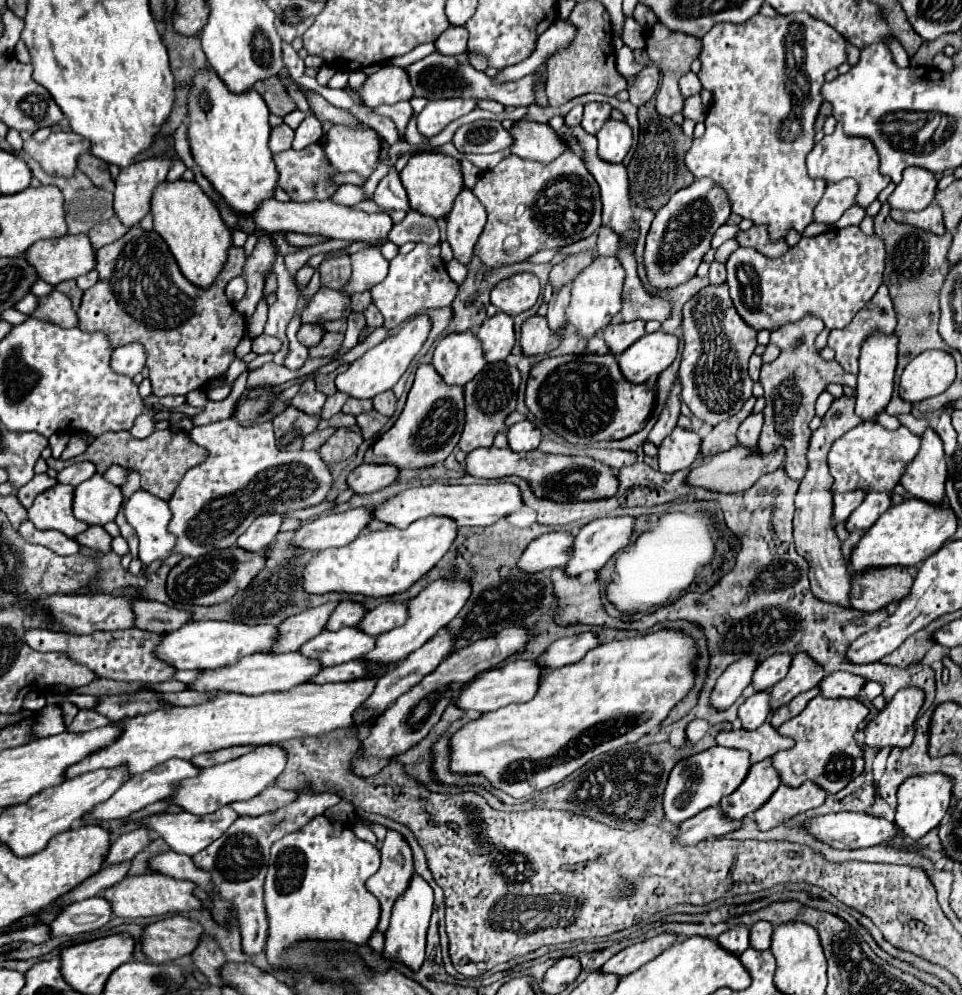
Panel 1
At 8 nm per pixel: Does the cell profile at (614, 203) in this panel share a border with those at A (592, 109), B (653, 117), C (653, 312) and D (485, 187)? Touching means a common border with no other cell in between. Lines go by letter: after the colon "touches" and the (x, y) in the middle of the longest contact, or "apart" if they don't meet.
A: touches (586, 131)
B: touches (628, 190)
C: touches (627, 244)
D: touches (599, 190)

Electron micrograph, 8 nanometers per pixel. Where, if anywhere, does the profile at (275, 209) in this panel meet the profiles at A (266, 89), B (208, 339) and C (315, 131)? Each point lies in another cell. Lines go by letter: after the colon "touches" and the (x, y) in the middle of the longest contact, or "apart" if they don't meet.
A: apart
B: apart
C: apart

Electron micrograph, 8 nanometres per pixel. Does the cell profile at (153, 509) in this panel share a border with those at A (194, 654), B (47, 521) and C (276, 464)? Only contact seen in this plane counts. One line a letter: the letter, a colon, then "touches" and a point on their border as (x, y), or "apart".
A: apart
B: apart
C: touches (168, 526)

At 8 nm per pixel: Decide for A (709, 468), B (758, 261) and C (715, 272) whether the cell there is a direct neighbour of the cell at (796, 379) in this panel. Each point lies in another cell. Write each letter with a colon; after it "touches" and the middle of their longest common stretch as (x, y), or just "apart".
A: touches (772, 451)
B: touches (800, 320)
C: apart

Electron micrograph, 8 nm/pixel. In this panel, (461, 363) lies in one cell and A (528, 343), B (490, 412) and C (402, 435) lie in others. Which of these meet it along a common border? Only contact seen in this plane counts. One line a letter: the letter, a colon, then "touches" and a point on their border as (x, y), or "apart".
A: apart
B: touches (476, 375)
C: touches (444, 380)

